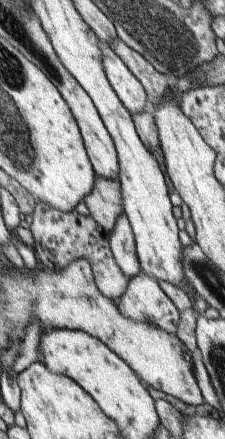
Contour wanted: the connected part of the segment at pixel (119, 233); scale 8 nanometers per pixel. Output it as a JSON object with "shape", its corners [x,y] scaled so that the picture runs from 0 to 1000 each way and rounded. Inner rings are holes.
{"shape":[[[542,490],[511,503],[511,517],[484,538],[489,563],[516,599],[560,633],[587,636],[627,622],[600,533],[569,492]]]}

